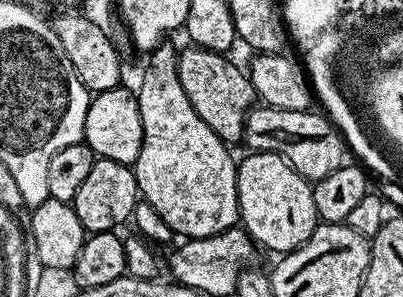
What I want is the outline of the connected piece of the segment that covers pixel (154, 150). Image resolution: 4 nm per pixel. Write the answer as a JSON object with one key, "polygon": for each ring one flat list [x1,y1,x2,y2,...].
{"polygon":[[165,44,158,45,150,51,147,69,143,72,143,81,137,87,139,97,139,113,141,114,141,130,143,141,136,158,133,171,139,187,140,197,157,210,161,218,171,227,172,233,180,237,196,240,206,236,216,236,227,228,234,228,240,223,239,195,237,194,236,157,227,153,228,145,205,122,201,122,201,114,193,110,193,104,181,90,181,80,177,74,178,53]]}

